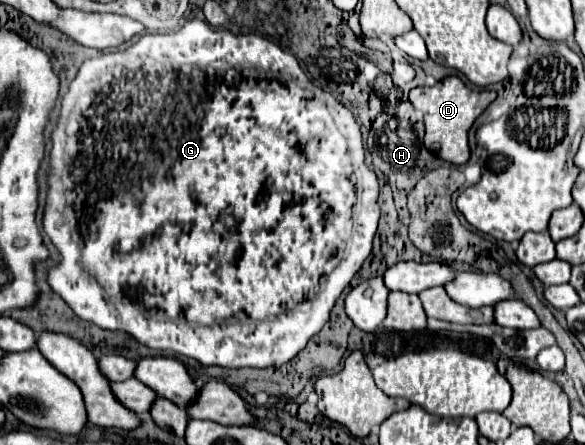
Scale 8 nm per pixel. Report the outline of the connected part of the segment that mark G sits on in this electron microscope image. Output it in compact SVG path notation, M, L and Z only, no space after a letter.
M188 20L180 30L170 34L146 32L124 52L108 52L80 66L76 78L68 86L58 125L52 133L48 186L44 232L62 256L62 260L46 272L50 288L78 318L104 330L122 330L146 348L172 350L194 358L202 366L280 368L290 362L308 340L324 328L330 320L334 302L372 254L372 240L380 220L378 178L366 166L366 148L352 110L330 92L314 86L296 56L282 50L280 44L260 34L212 30L212 26L202 20Z

